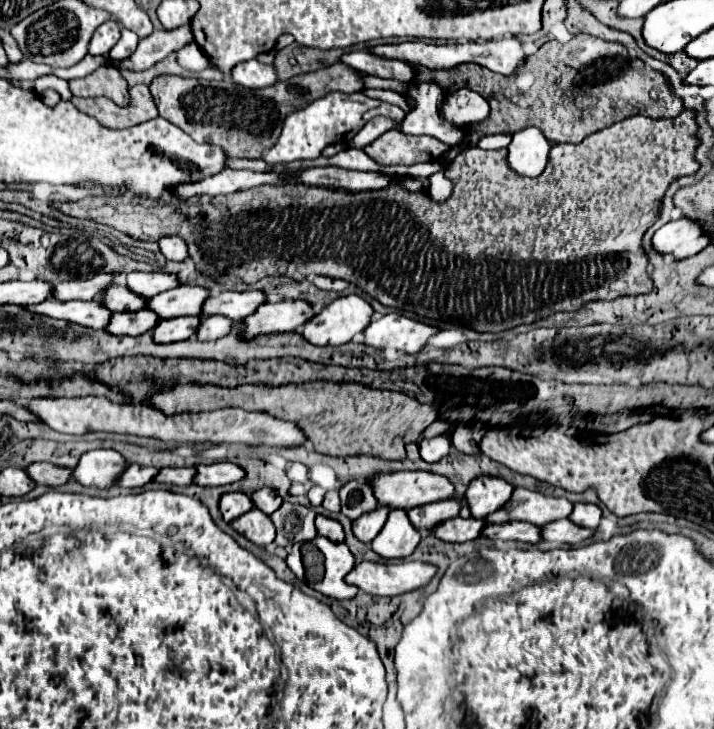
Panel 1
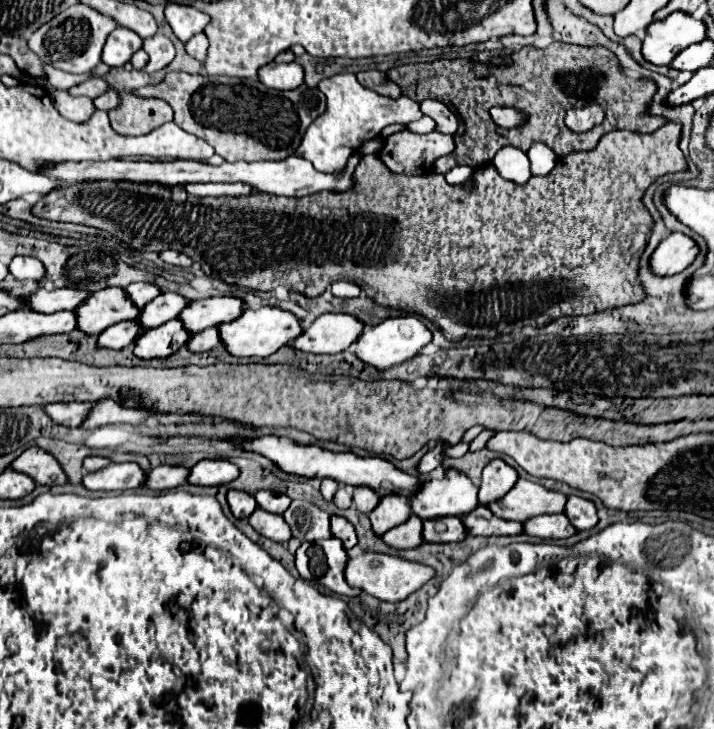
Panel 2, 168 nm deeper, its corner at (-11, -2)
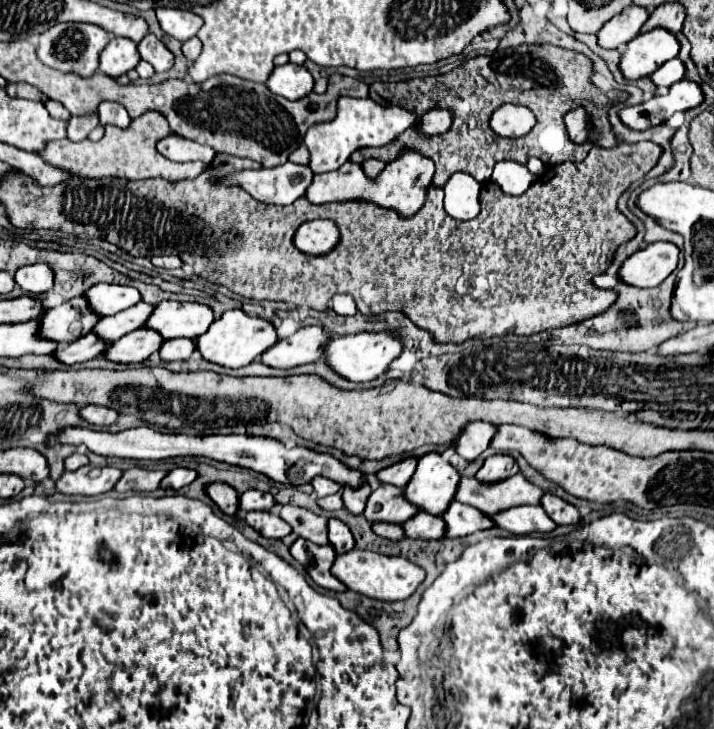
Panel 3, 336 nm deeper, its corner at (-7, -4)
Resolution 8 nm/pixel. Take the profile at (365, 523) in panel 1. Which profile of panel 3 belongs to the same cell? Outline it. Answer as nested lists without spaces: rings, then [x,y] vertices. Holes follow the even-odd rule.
[[[380,485],[368,497],[364,515],[368,521],[392,521],[402,525],[418,511],[420,511],[418,507],[408,503],[402,489],[392,485]]]

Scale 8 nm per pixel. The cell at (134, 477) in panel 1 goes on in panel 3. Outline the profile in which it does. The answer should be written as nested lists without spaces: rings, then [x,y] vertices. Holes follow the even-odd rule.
[[[84,465],[76,471],[66,471],[56,481],[56,489],[66,495],[100,495],[110,491],[120,475],[122,471],[114,467]]]

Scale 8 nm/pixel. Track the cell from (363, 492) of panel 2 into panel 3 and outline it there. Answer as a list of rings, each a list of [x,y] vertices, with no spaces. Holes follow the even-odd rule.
[[[362,483],[360,487],[348,487],[344,485],[342,487],[342,501],[344,501],[344,507],[352,513],[352,515],[360,515],[366,507],[366,499],[370,495],[370,485],[368,483]]]

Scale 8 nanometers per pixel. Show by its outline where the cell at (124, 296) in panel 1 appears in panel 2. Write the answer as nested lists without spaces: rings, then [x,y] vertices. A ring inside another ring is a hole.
[[[108,287],[102,291],[96,291],[76,309],[78,317],[78,329],[84,329],[84,333],[98,335],[106,327],[140,317],[142,309],[132,303],[132,299],[126,295],[120,287]]]

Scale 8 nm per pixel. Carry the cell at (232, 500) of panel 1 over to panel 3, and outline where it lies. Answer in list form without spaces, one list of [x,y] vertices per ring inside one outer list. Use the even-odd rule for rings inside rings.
[[[210,483],[206,487],[206,495],[220,507],[226,515],[236,515],[238,511],[238,493],[226,483]]]

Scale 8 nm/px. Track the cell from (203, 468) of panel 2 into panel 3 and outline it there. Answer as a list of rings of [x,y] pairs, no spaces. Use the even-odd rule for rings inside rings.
[[[176,467],[176,469],[168,471],[168,475],[162,479],[160,487],[164,487],[164,489],[166,489],[166,487],[170,487],[170,489],[178,491],[178,489],[182,489],[182,487],[190,485],[194,479],[196,479],[196,471],[194,471],[194,469]]]

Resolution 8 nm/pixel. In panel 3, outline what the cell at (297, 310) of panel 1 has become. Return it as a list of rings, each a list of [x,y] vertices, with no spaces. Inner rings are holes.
[[[232,309],[232,311],[226,311],[222,317],[218,317],[210,325],[210,329],[196,339],[196,351],[200,351],[200,355],[210,363],[216,363],[222,367],[244,367],[254,359],[258,359],[258,355],[262,355],[276,341],[278,341],[278,335],[270,321],[248,317],[240,309]]]

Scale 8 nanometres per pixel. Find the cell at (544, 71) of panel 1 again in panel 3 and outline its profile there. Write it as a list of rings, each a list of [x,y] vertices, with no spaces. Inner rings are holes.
[[[518,45],[496,51],[492,55],[474,57],[464,65],[452,69],[450,73],[438,77],[410,79],[398,83],[372,83],[370,99],[374,99],[376,103],[404,107],[406,111],[416,113],[418,119],[430,109],[448,109],[452,113],[452,127],[442,135],[426,135],[418,127],[410,127],[400,139],[392,141],[388,147],[360,149],[352,155],[350,161],[358,165],[362,165],[366,159],[390,163],[400,155],[400,151],[408,147],[436,163],[436,187],[444,187],[450,175],[458,171],[470,173],[478,183],[486,183],[498,161],[526,163],[528,157],[538,157],[544,165],[584,161],[592,145],[606,149],[618,143],[608,123],[608,105],[600,105],[604,101],[604,93],[592,87],[590,75],[592,61],[588,61],[576,51],[560,49],[554,45]],[[506,103],[524,105],[536,115],[536,125],[528,135],[520,139],[506,139],[498,137],[490,129],[492,113]],[[576,107],[586,109],[590,123],[588,141],[580,145],[570,141],[564,125],[564,115]]]

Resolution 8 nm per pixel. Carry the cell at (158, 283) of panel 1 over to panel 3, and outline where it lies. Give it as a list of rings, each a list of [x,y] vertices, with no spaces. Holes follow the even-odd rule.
[[[96,283],[84,293],[88,301],[88,309],[96,313],[98,317],[116,315],[132,305],[136,305],[142,297],[138,289],[126,287],[126,285],[108,285],[108,283]]]

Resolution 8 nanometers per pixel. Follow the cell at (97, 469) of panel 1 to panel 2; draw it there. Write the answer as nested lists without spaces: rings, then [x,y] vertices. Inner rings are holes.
[[[86,457],[84,459],[84,469],[88,471],[88,473],[94,473],[94,471],[100,471],[100,469],[104,469],[106,465],[110,465],[112,461],[108,459],[108,457]]]

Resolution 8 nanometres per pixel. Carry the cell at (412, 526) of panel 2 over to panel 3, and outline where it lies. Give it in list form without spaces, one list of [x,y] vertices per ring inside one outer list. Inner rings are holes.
[[[376,521],[376,523],[372,523],[372,531],[374,531],[376,535],[386,537],[386,539],[392,539],[392,541],[404,537],[402,525],[396,525],[396,523],[380,523],[380,521]]]

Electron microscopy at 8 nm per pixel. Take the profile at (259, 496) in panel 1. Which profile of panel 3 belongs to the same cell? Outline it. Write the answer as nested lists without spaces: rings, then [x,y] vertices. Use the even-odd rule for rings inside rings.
[[[250,489],[250,491],[244,491],[240,495],[238,509],[242,513],[248,513],[248,511],[268,511],[268,509],[272,509],[272,505],[274,505],[274,497],[270,493],[262,493],[262,491]]]

